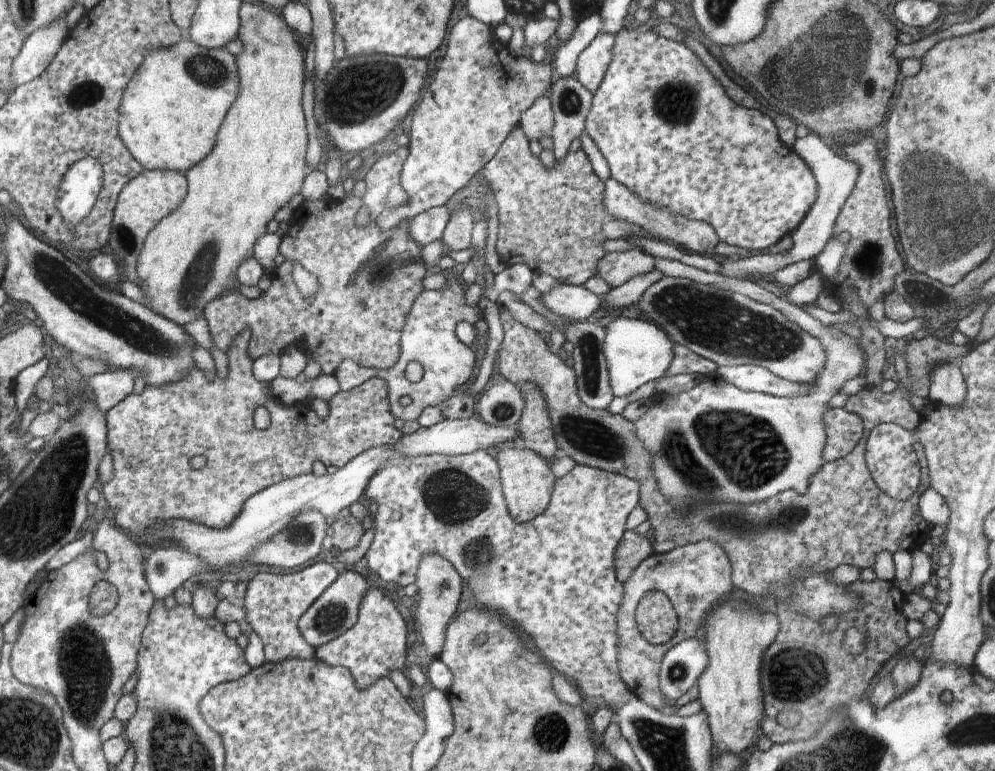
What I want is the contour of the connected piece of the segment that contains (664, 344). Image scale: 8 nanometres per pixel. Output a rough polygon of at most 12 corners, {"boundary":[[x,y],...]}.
{"boundary":[[615,316],[603,344],[614,397],[667,375],[672,339]]}

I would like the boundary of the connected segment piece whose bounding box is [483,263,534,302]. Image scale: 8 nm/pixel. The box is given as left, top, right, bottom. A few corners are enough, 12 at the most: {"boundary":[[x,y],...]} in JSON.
{"boundary":[[526,264],[504,268],[483,287],[491,302],[508,290],[521,296],[534,286],[533,272]]}

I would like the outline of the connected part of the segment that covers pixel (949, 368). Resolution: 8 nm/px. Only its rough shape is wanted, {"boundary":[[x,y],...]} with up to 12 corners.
{"boundary":[[957,362],[930,374],[931,402],[960,408],[966,380]]}

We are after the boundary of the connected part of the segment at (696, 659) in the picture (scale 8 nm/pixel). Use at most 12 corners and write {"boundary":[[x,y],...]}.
{"boundary":[[704,639],[676,644],[663,657],[660,692],[679,700],[708,668]]}

